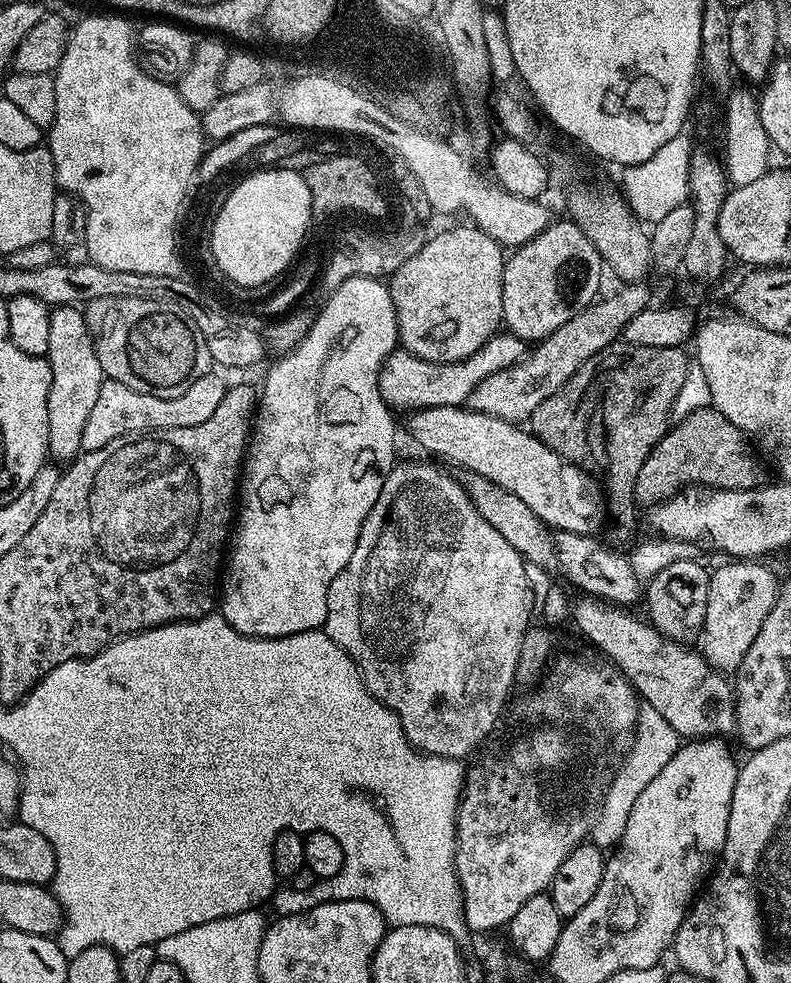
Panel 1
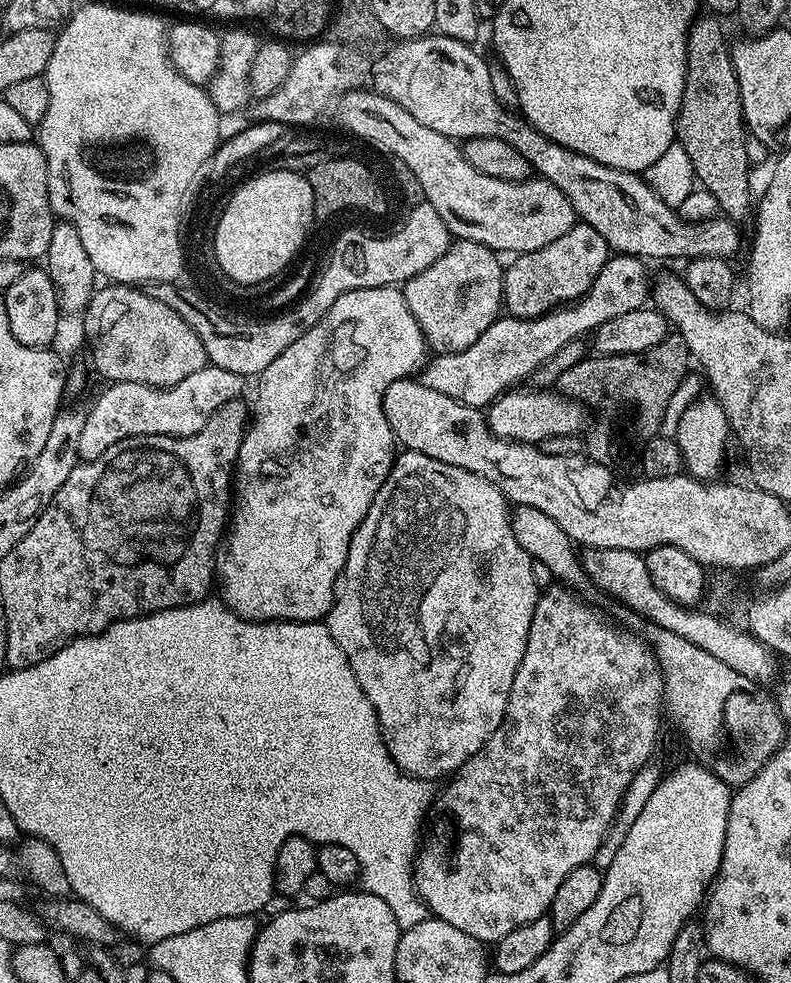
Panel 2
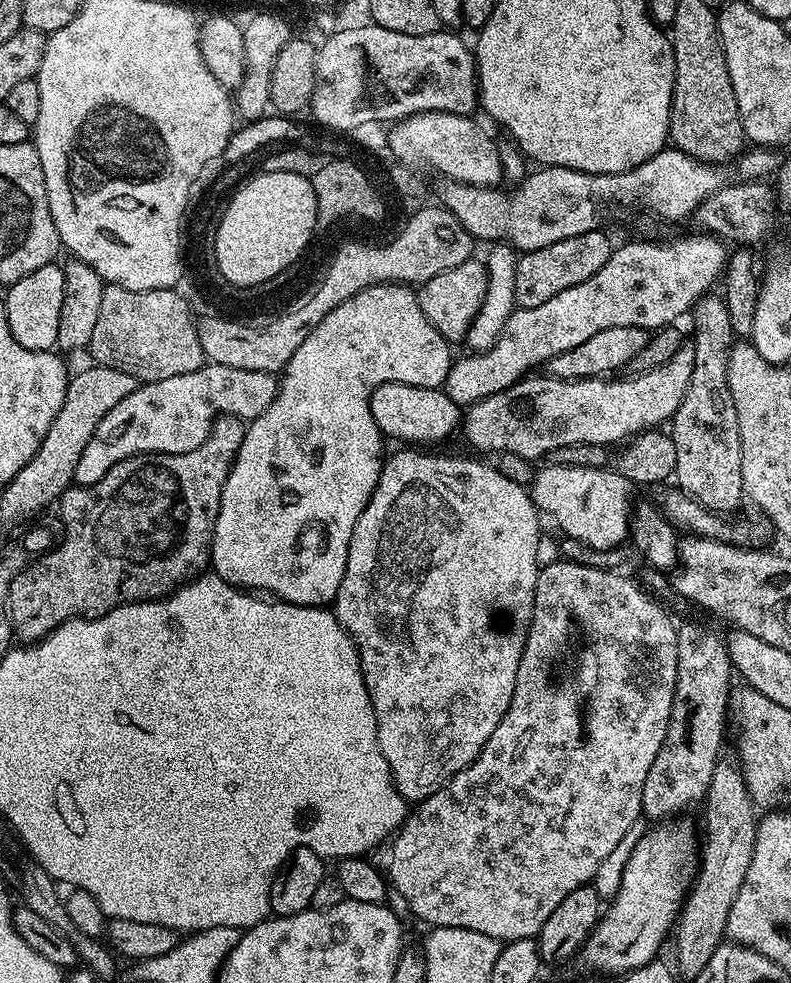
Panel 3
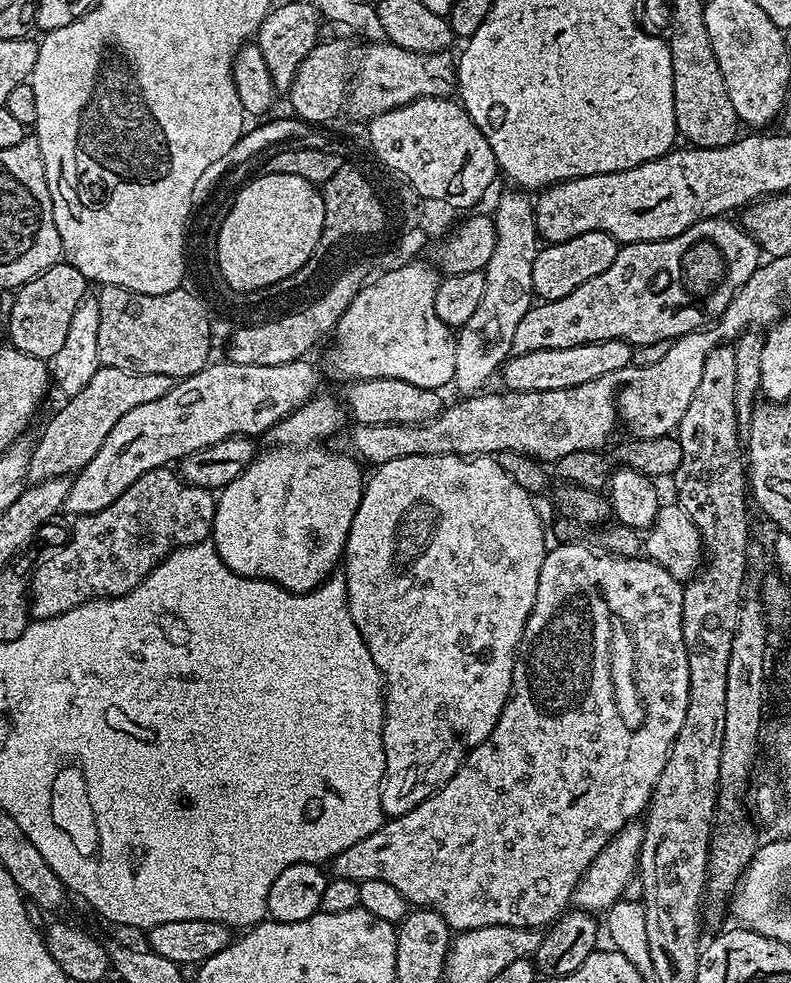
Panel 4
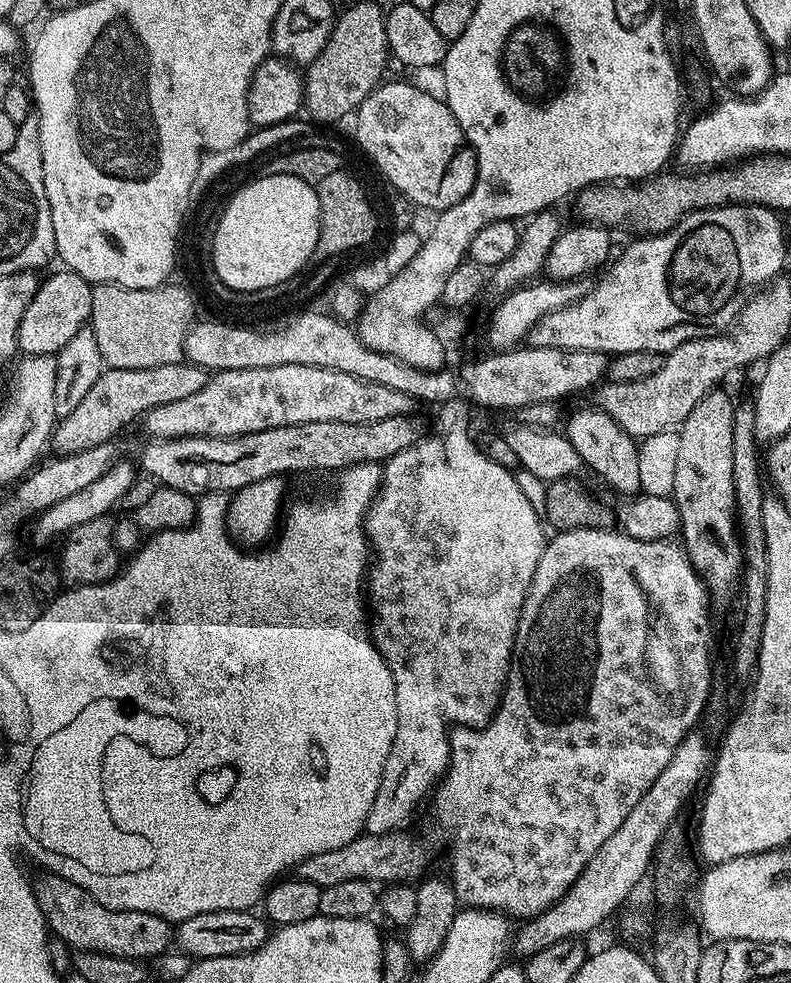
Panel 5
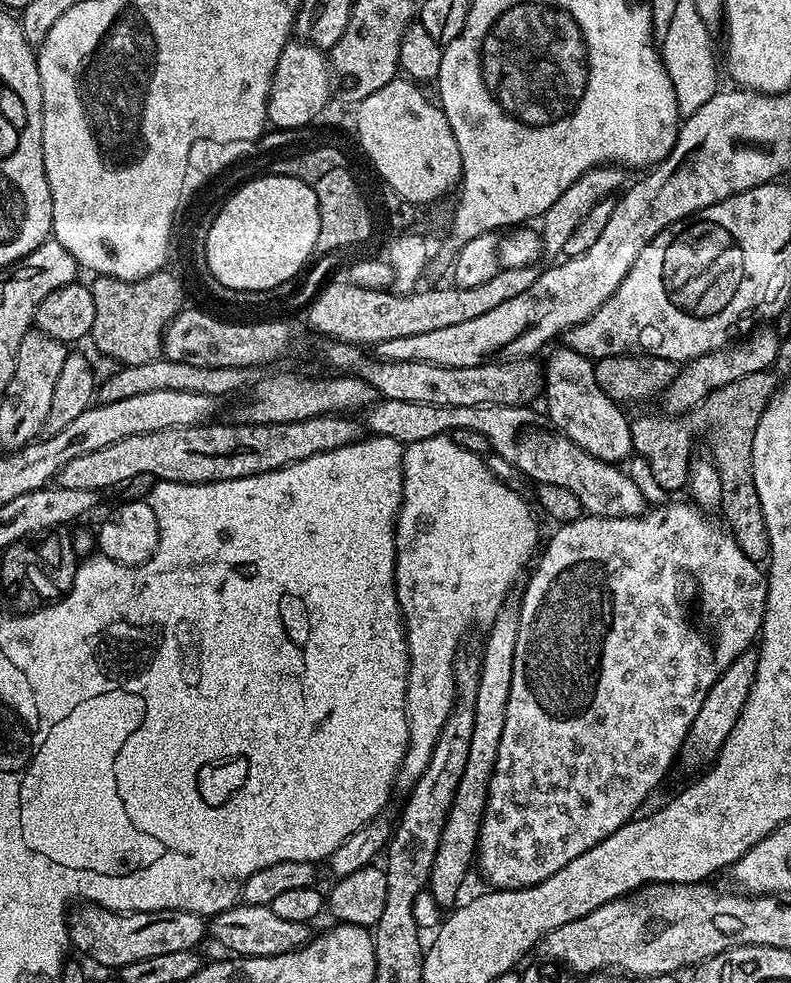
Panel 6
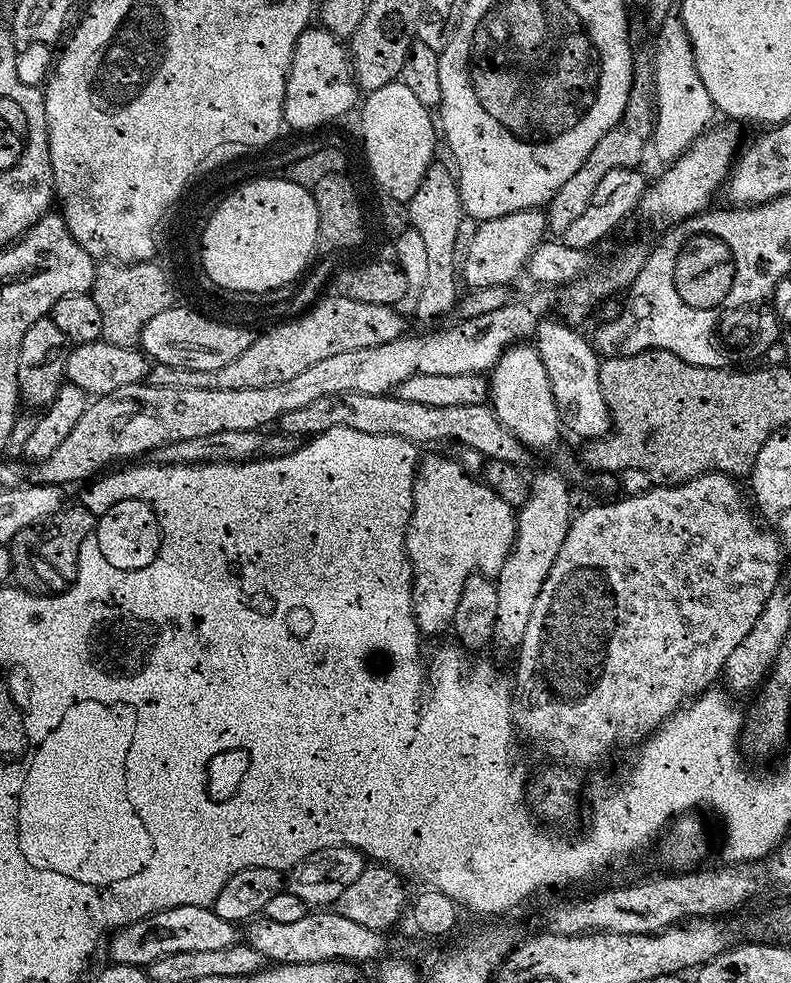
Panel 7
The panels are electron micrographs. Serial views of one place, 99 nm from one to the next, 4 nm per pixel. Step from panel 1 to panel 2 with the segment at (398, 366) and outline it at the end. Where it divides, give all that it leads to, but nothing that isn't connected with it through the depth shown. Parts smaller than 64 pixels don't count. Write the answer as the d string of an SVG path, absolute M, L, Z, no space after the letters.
M613 255L579 300L534 318L501 315L488 327L486 334L474 342L474 346L433 355L419 373L420 383L471 408L487 409L498 397L525 381L522 379L526 376L531 377L543 368L558 350L562 350L562 346L584 337L586 332L591 333L610 318L645 307L647 300L644 299L650 296L650 280L648 284L643 266L635 256Z

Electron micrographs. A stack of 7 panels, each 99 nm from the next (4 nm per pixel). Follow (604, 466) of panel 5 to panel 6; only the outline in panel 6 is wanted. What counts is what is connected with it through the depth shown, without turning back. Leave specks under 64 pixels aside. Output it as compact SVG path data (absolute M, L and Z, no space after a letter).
M557 346L552 352L552 357L548 360L548 368L546 364L543 377L546 385L546 396L548 392L548 416L552 419L549 420L551 427L561 432L566 438L570 438L570 442L582 446L582 450L586 450L586 454L604 460L608 464L619 465L633 455L632 425L629 417L624 417L624 412L620 409L623 407L617 401L611 400L602 390L602 386L598 386L596 365L593 361L574 350Z

